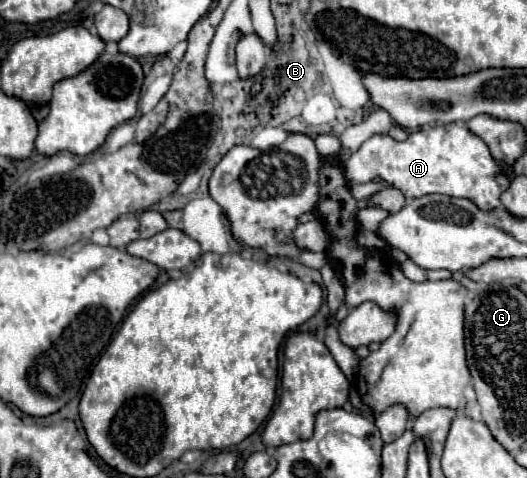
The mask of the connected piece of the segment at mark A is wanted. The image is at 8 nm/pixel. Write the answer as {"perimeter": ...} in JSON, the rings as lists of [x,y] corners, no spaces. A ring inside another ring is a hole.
{"perimeter":[[[446,124],[410,132],[404,142],[388,134],[376,134],[366,140],[352,158],[340,162],[348,184],[386,182],[398,188],[406,198],[420,198],[426,194],[446,194],[470,198],[480,210],[494,210],[500,206],[498,196],[508,190],[510,176],[498,176],[498,164],[490,156],[488,146],[472,134],[464,124]]]}

